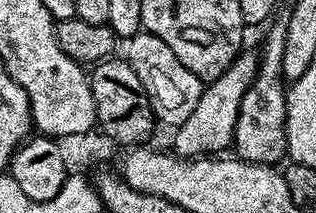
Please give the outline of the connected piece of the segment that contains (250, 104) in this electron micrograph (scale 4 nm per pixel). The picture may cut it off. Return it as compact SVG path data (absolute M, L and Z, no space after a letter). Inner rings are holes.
M283 21L275 22L267 27L269 30L264 38L264 47L258 50L256 75L250 88L246 88L246 96L242 96L242 104L238 107L238 122L234 124L232 137L235 157L242 159L243 162L263 166L276 166L279 158L283 159L288 152L286 140L288 95L282 72L282 48L286 44L286 28Z

